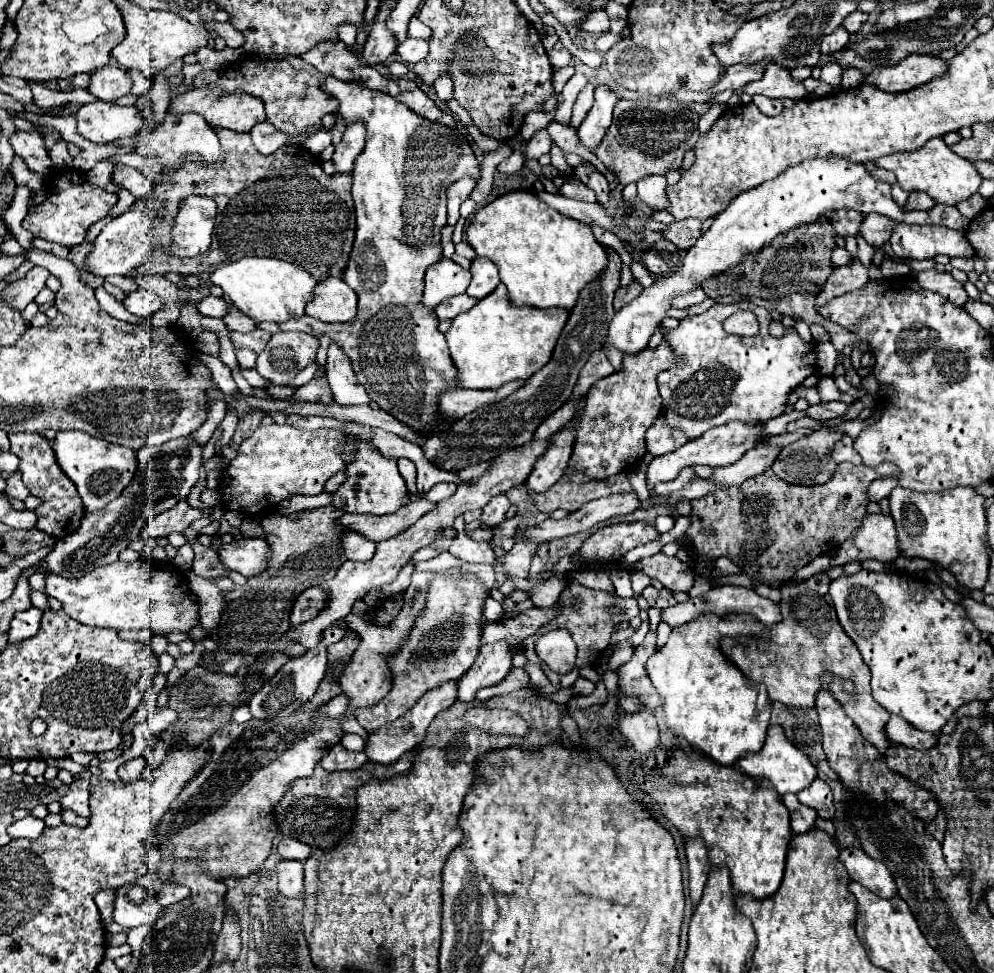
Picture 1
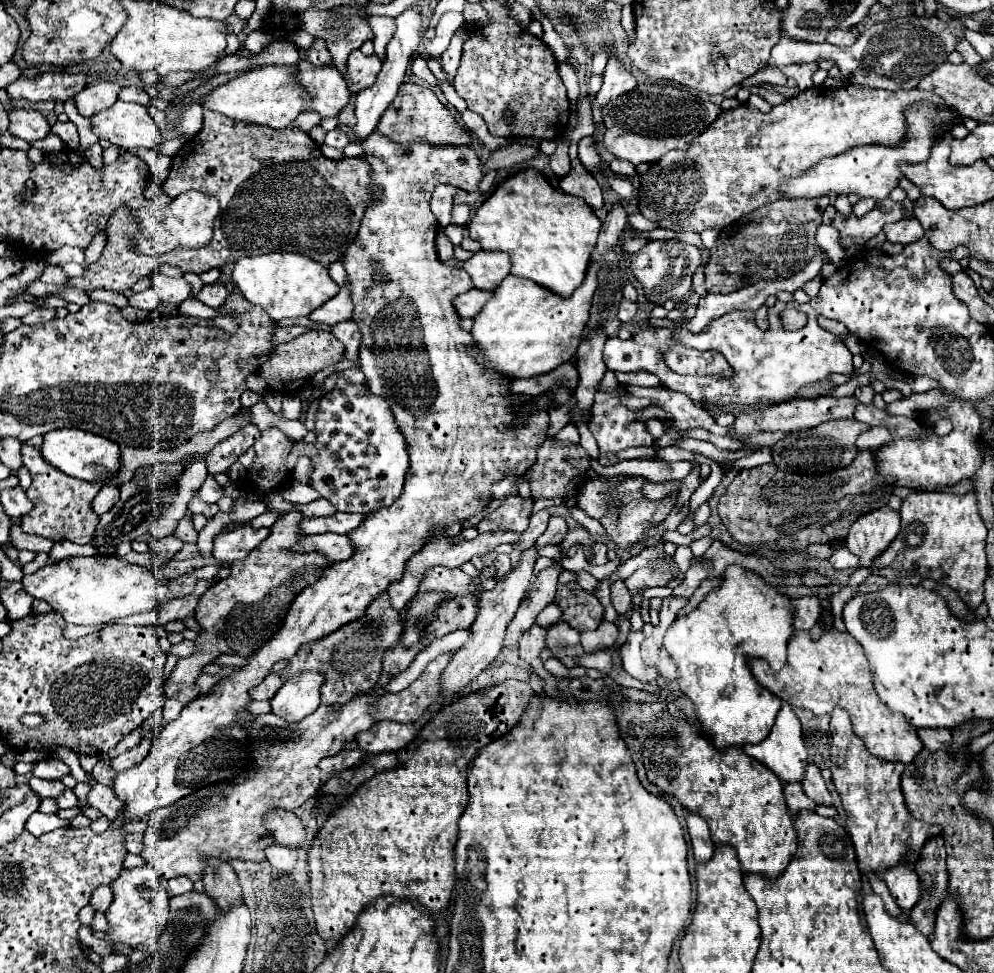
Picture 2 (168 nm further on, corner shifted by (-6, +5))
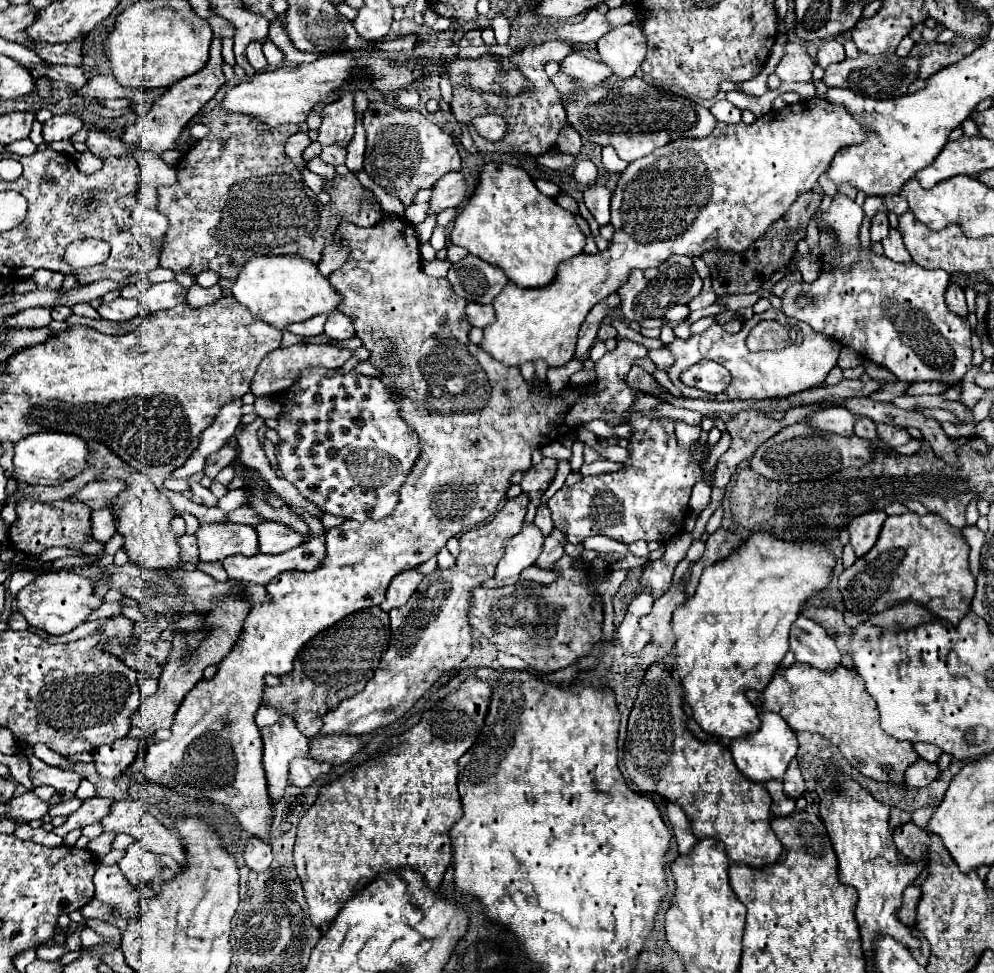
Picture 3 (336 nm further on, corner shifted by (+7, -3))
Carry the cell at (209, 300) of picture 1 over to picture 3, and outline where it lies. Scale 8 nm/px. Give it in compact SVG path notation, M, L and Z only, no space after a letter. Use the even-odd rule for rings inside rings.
M194 284L192 288L188 288L188 304L194 306L194 308L200 308L200 306L208 306L216 300L220 300L224 294L222 294L222 288L220 286L212 286L212 288L202 288L198 284Z

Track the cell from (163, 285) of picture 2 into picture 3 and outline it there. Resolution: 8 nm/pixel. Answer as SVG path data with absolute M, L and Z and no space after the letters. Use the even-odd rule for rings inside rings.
M162 282L162 284L152 284L144 296L142 296L142 304L150 310L150 312L158 312L158 310L166 310L166 308L174 308L178 304L186 302L186 288L180 286L178 282Z

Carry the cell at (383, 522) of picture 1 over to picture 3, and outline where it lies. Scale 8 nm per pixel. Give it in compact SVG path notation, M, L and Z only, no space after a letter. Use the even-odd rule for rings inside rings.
M262 522L256 526L258 532L258 550L262 554L280 554L294 546L302 544L302 534L276 524L276 522Z

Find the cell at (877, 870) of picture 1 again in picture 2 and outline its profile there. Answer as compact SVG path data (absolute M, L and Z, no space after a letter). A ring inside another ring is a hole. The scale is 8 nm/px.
M897 864L893 868L881 868L877 870L877 876L887 882L887 888L901 910L911 910L921 894L919 888L919 876L913 868Z

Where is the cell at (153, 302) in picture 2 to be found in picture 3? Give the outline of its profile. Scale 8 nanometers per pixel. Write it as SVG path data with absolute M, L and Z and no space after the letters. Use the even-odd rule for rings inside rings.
M120 296L108 304L102 302L98 308L98 314L100 318L110 320L110 322L124 322L124 320L132 320L134 316L138 316L140 310L142 310L140 300L126 300Z

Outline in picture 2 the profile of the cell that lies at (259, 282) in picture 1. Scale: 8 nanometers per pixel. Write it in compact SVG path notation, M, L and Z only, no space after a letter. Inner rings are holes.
M271 252L241 258L235 262L231 278L241 294L251 304L261 306L275 322L283 318L309 316L315 308L339 292L339 286L329 278L325 266L293 252Z

